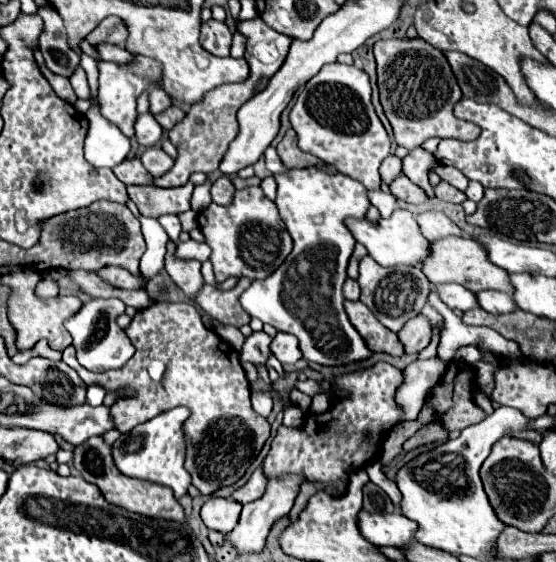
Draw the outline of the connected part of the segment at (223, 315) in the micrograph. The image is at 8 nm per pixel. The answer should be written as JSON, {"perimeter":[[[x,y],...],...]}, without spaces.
{"perimeter":[[[203,284],[203,288],[193,296],[193,302],[213,320],[239,328],[243,324],[249,324],[251,318],[239,304],[241,292],[241,286],[233,290],[219,290],[211,284]]]}

